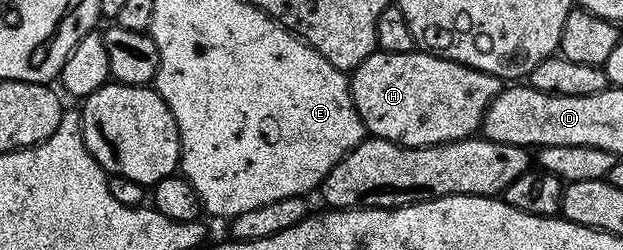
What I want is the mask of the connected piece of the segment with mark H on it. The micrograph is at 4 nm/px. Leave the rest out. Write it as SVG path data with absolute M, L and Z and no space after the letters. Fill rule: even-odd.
M374 52L352 71L349 78L353 103L366 131L372 137L382 138L400 146L438 146L444 142L457 142L460 138L474 137L481 130L481 121L485 119L487 108L502 88L502 79L495 77L494 74L428 52L408 54Z

